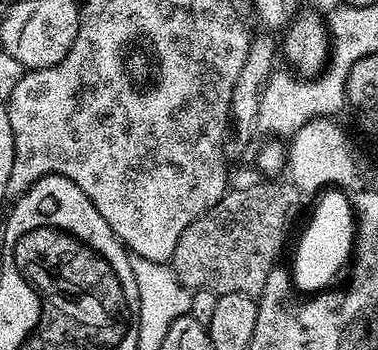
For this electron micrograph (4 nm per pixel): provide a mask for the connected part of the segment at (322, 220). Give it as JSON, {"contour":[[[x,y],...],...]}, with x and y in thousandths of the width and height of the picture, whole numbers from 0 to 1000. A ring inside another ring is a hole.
{"contour":[[[857,540],[839,569],[844,571],[780,709],[775,749],[765,754],[772,814],[802,840],[857,831],[886,806],[886,789],[931,729],[944,669],[944,629],[929,594],[926,563],[905,540]]]}

